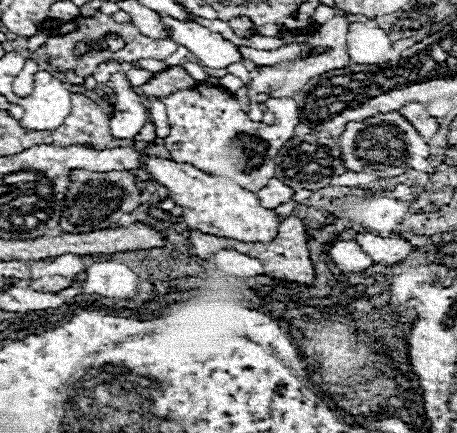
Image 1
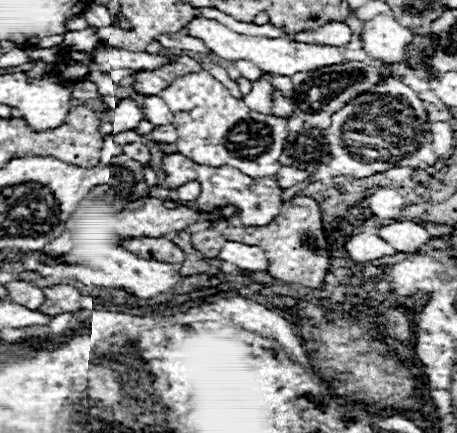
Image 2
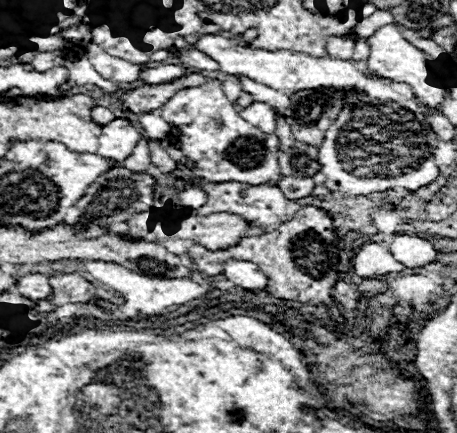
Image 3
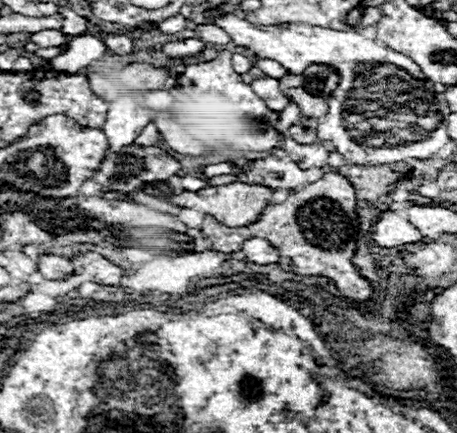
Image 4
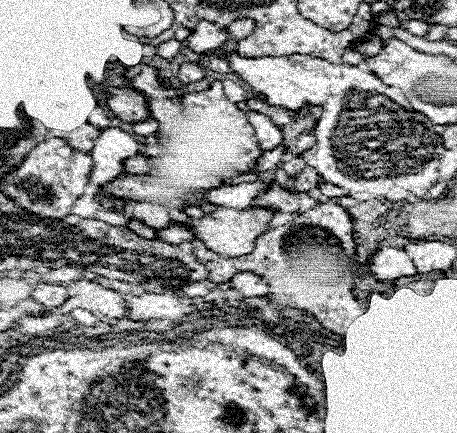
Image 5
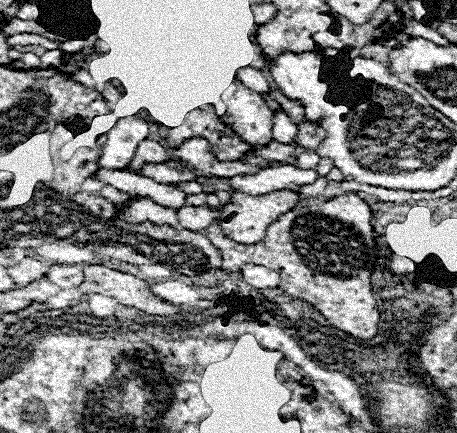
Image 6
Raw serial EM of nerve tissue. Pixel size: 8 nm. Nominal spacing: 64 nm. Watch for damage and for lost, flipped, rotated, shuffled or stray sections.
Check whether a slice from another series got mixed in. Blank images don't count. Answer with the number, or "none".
none

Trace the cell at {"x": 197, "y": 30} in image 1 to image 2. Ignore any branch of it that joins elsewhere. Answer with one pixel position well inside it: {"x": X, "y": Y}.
{"x": 281, "y": 56}

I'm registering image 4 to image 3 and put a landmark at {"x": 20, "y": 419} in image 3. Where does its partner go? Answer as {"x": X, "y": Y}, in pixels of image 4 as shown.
{"x": 36, "y": 396}

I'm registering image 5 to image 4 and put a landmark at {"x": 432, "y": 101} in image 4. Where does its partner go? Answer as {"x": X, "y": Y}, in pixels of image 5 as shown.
{"x": 423, "y": 134}

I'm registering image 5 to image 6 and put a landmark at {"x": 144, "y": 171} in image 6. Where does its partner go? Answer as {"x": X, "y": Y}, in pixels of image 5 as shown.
{"x": 130, "y": 189}

